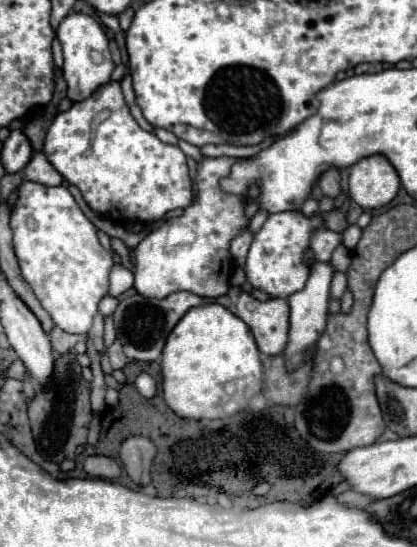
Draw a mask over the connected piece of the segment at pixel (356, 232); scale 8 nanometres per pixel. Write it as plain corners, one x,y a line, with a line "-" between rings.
351,224
351,226
343,232
343,244
345,244
349,250
353,250
353,248
357,246
359,238
361,238
361,228
359,228
357,224

